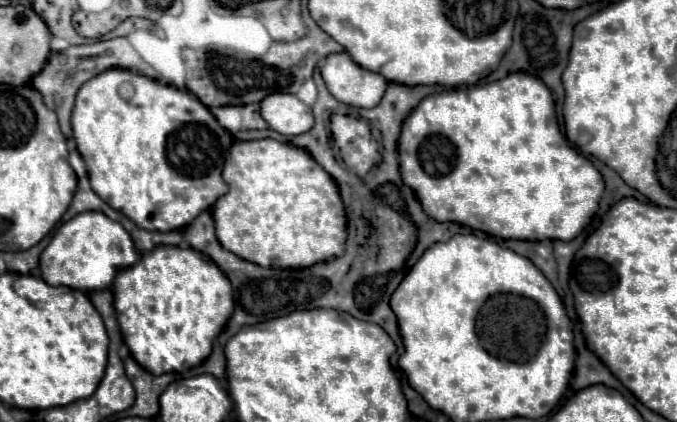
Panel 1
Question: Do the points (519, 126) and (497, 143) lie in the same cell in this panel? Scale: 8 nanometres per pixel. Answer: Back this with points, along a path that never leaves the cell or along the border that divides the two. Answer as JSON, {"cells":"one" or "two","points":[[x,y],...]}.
{"cells":"one","points":[[513,138]]}

